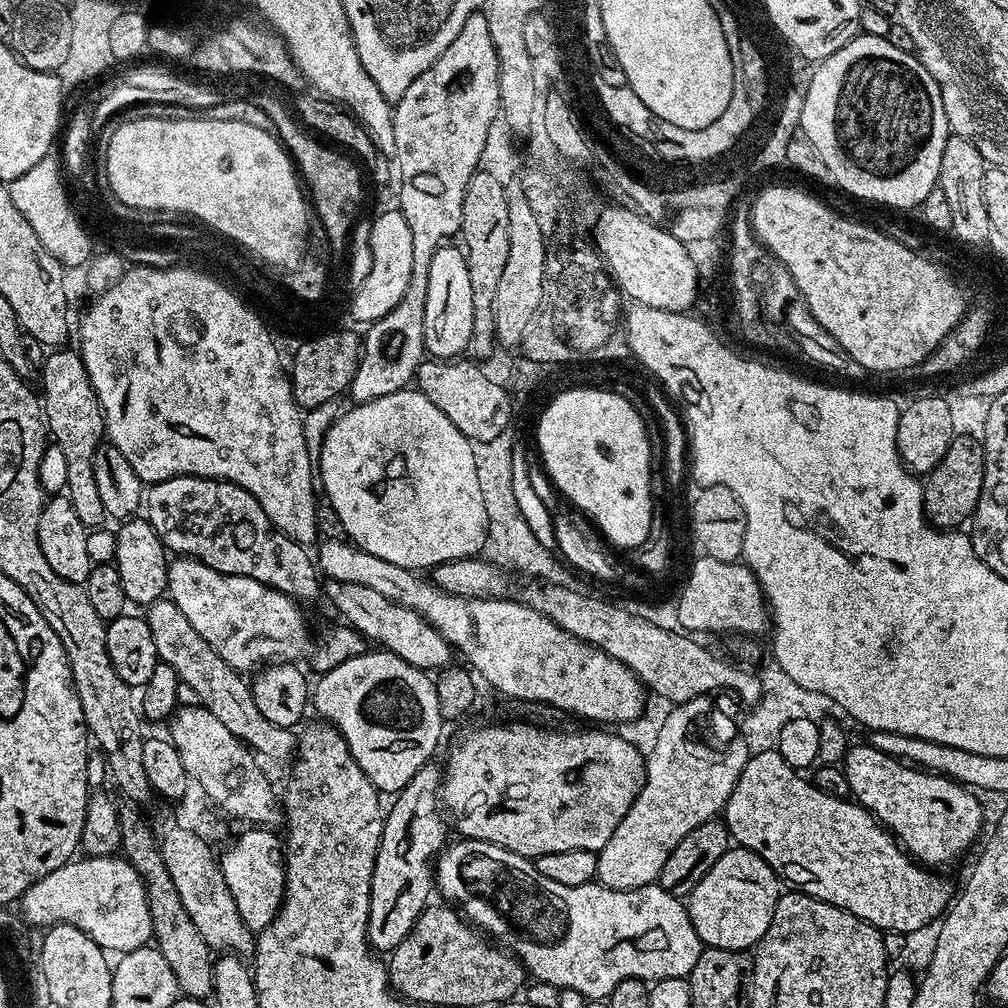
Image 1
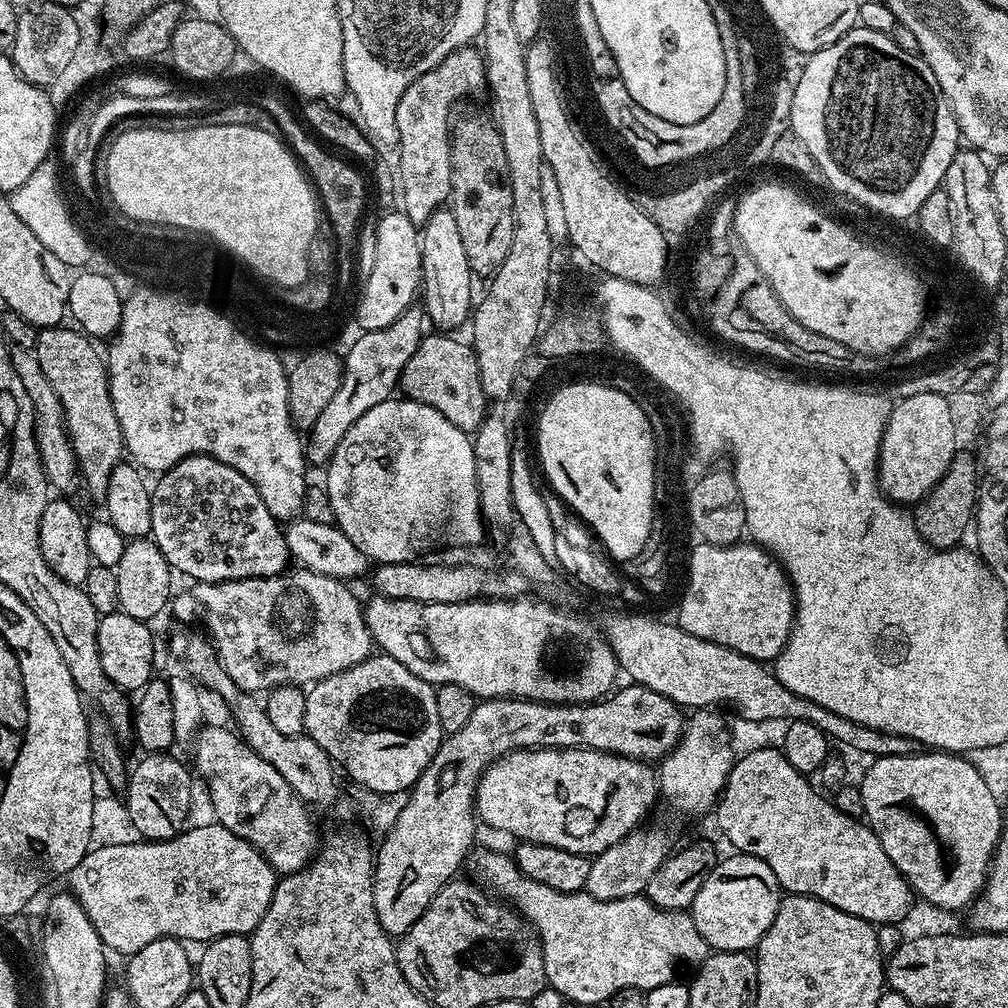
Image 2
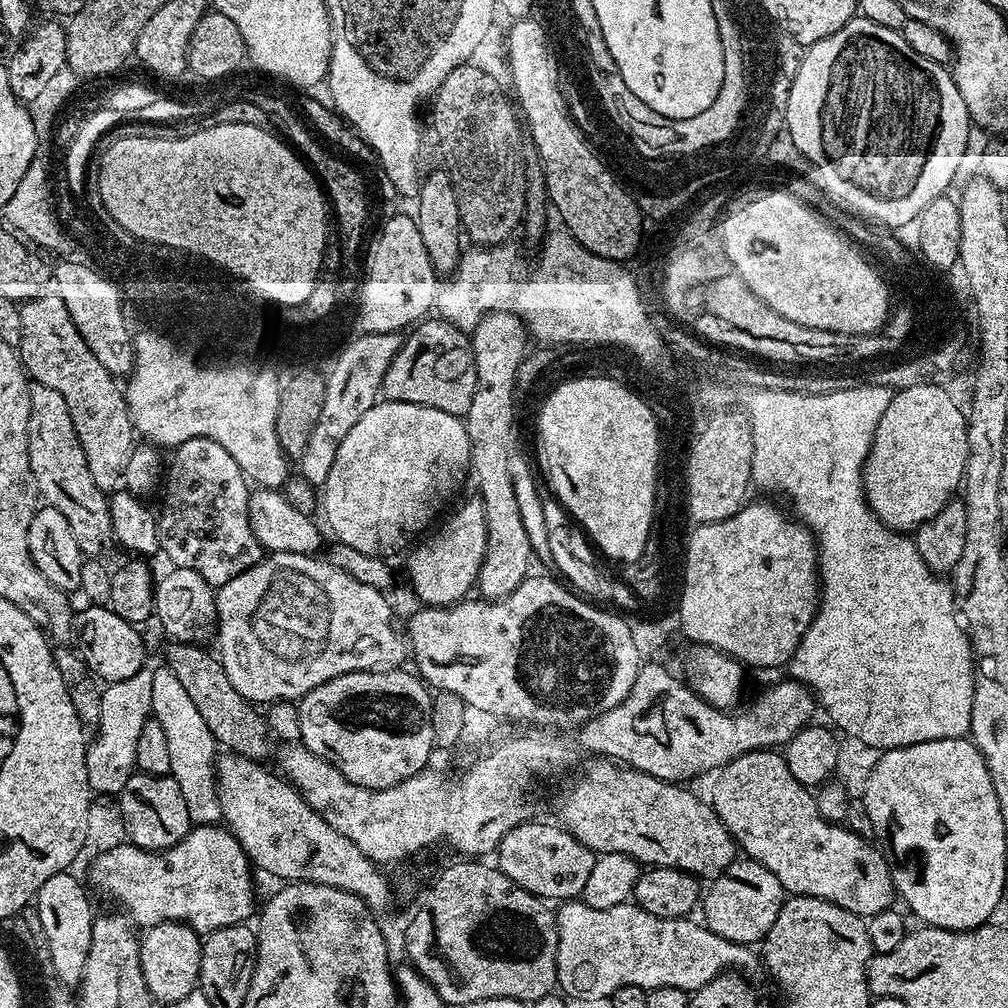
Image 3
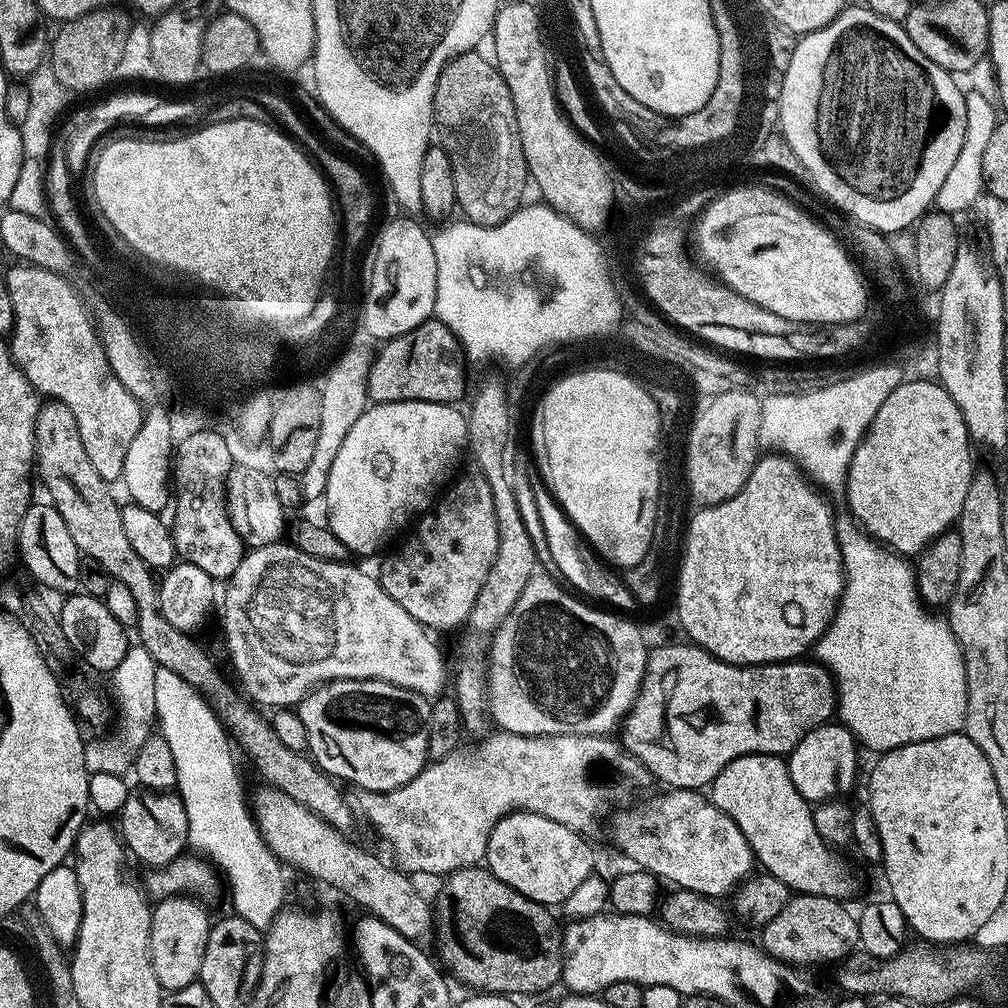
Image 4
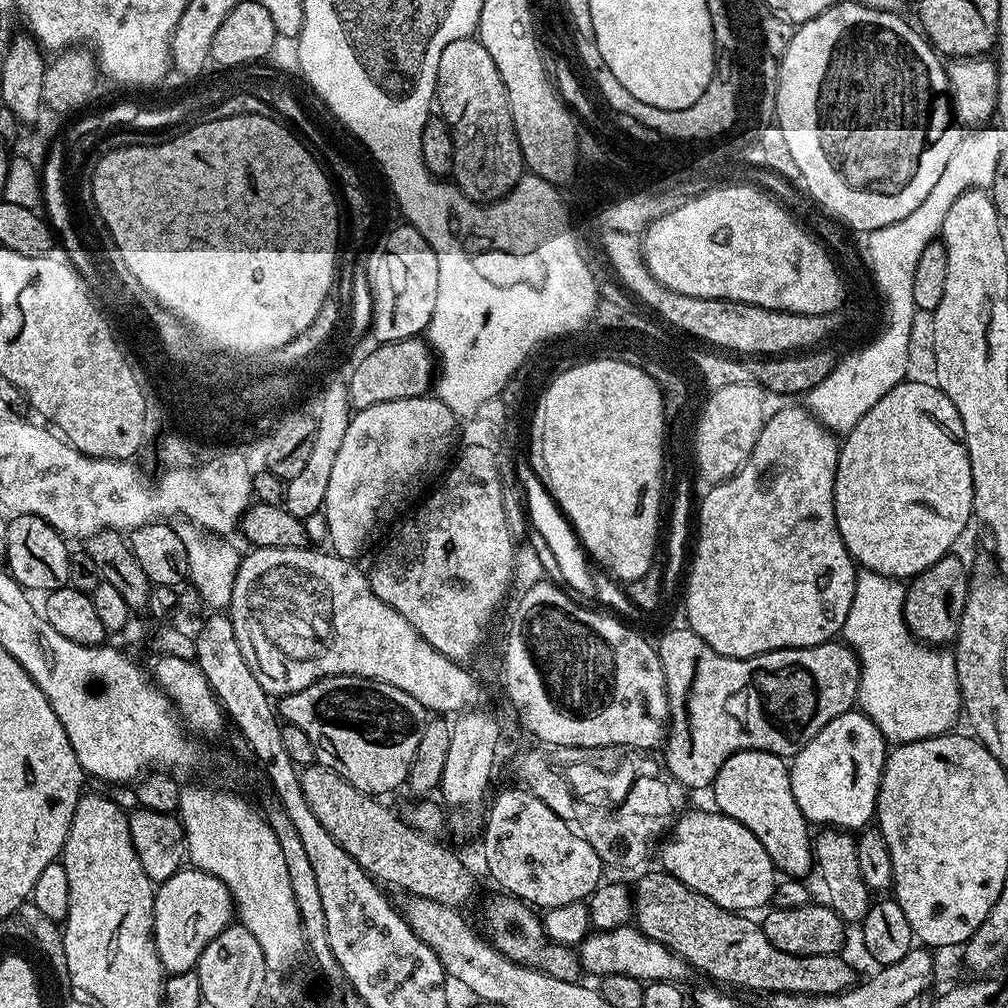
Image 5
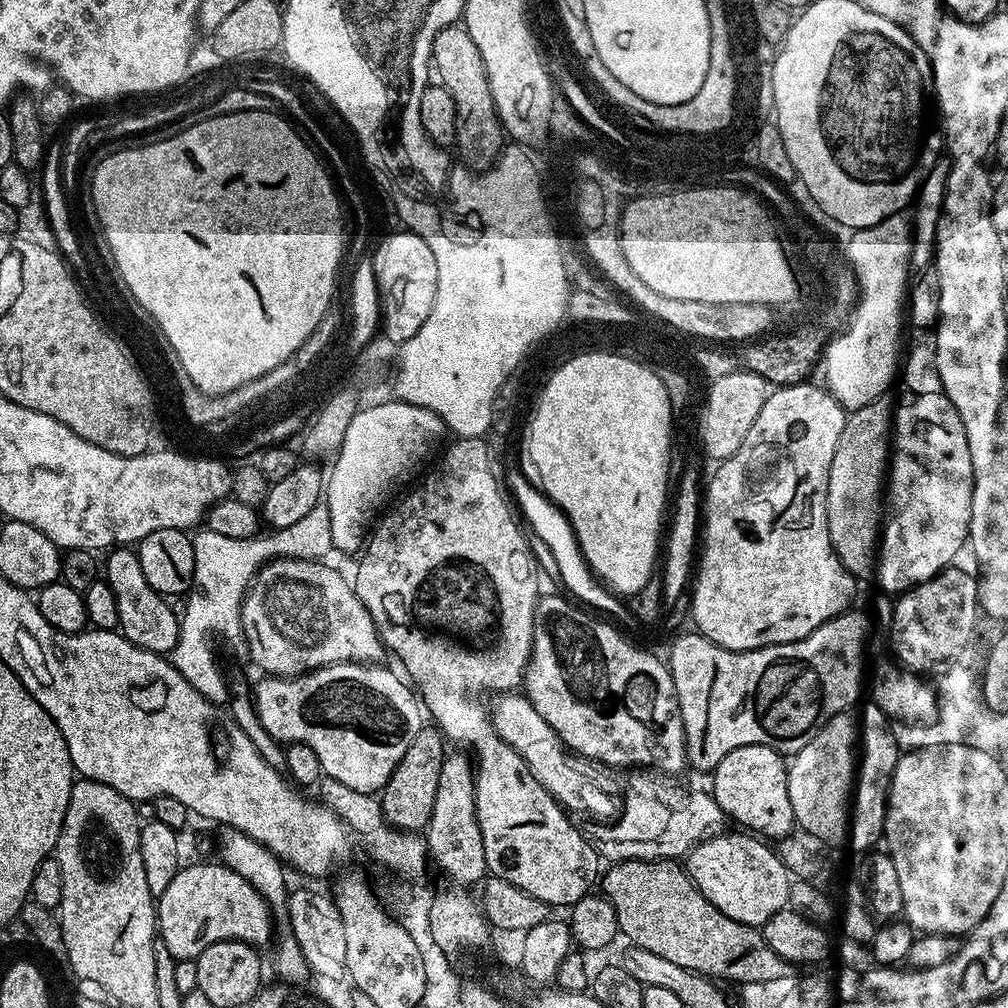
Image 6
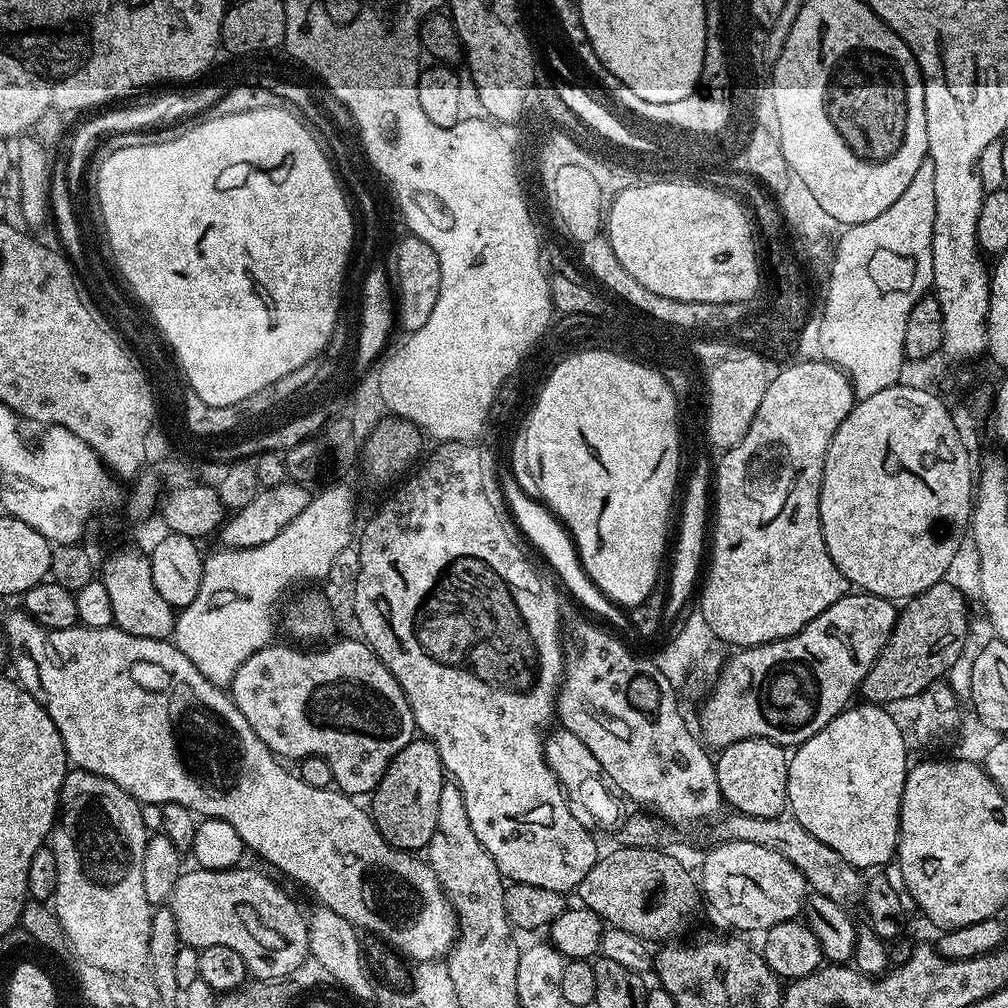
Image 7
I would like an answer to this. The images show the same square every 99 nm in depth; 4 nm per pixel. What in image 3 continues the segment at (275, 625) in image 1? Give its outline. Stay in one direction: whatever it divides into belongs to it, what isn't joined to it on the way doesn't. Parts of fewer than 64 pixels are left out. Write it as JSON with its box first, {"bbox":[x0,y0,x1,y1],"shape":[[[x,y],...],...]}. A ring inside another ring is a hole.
{"bbox":[215,552,406,706],"shape":[[[274,552],[265,555],[259,564],[255,564],[250,570],[238,574],[238,578],[230,578],[230,582],[219,585],[215,589],[216,595],[216,619],[218,621],[218,641],[220,640],[220,649],[218,655],[220,663],[224,665],[226,674],[230,682],[234,682],[234,690],[242,694],[242,698],[252,701],[257,706],[267,706],[274,703],[275,700],[299,701],[310,690],[330,682],[347,672],[366,672],[369,670],[380,670],[385,666],[400,666],[406,660],[406,640],[396,629],[396,624],[392,621],[392,608],[388,605],[388,600],[383,591],[374,586],[366,586],[366,582],[358,582],[350,578],[350,574],[342,574],[327,559],[317,558],[312,554],[303,552]]]}

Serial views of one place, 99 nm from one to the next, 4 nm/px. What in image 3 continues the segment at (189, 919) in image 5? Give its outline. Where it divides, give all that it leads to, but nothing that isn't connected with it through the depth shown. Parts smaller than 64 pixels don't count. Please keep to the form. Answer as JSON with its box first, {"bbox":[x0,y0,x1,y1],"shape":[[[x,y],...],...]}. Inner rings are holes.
{"bbox":[140,920,201,1006],"shape":[[[171,920],[165,924],[155,924],[143,935],[140,940],[140,965],[153,1001],[160,1003],[161,1000],[161,1005],[167,1006],[197,991],[200,982],[201,933],[194,931],[189,924]]]}

